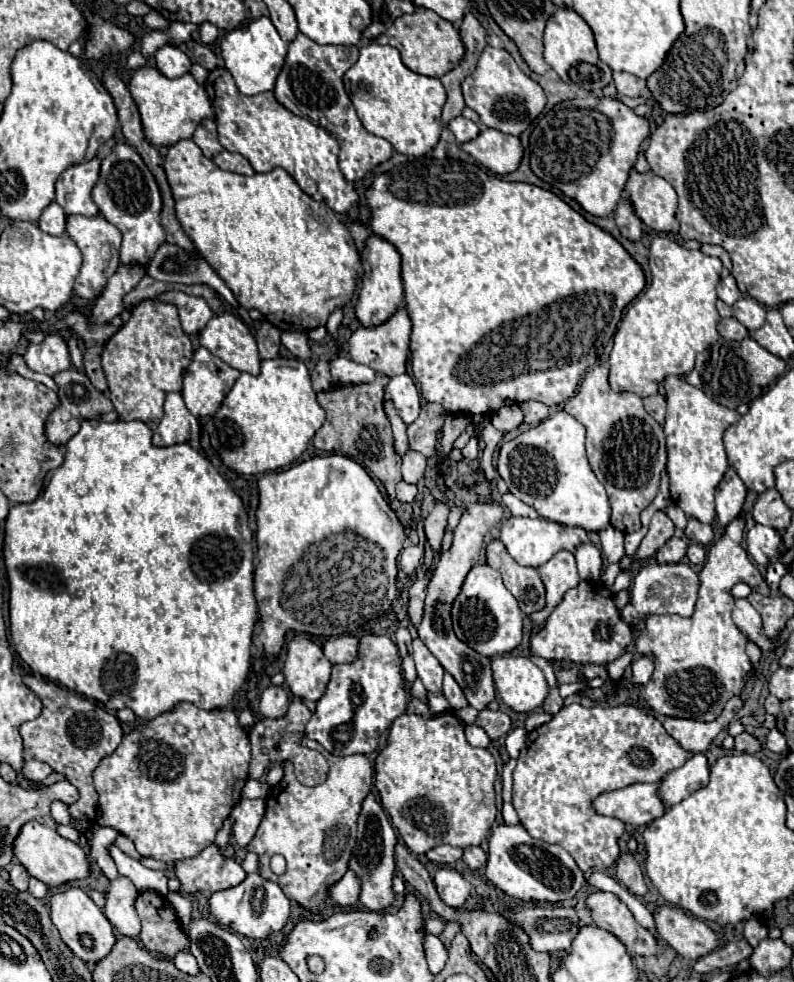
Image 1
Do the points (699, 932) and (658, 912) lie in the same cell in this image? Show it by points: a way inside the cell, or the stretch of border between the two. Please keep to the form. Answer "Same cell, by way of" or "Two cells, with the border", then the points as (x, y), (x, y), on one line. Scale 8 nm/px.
Same cell, by way of (679, 922)

